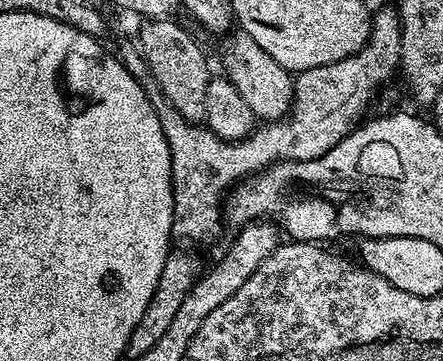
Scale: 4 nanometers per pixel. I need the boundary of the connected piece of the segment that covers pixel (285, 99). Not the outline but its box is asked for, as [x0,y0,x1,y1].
[223,30,293,121]

